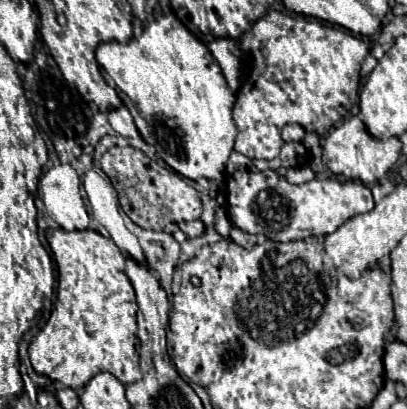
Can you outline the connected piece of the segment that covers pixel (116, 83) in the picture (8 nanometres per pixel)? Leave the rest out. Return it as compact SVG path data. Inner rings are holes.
M160 16L145 24L144 32L138 38L100 44L96 48L96 60L102 66L100 70L106 84L118 92L118 96L134 116L140 136L156 148L156 154L174 172L188 180L222 180L236 138L236 128L232 122L234 94L228 88L220 66L216 64L208 48L198 42L180 20L176 20L174 16Z

